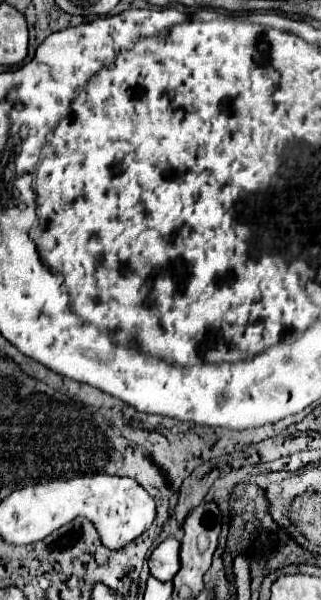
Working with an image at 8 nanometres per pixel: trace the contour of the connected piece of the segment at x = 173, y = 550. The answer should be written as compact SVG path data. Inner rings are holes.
M167 537L149 557L151 575L161 581L171 581L179 571L179 539Z

